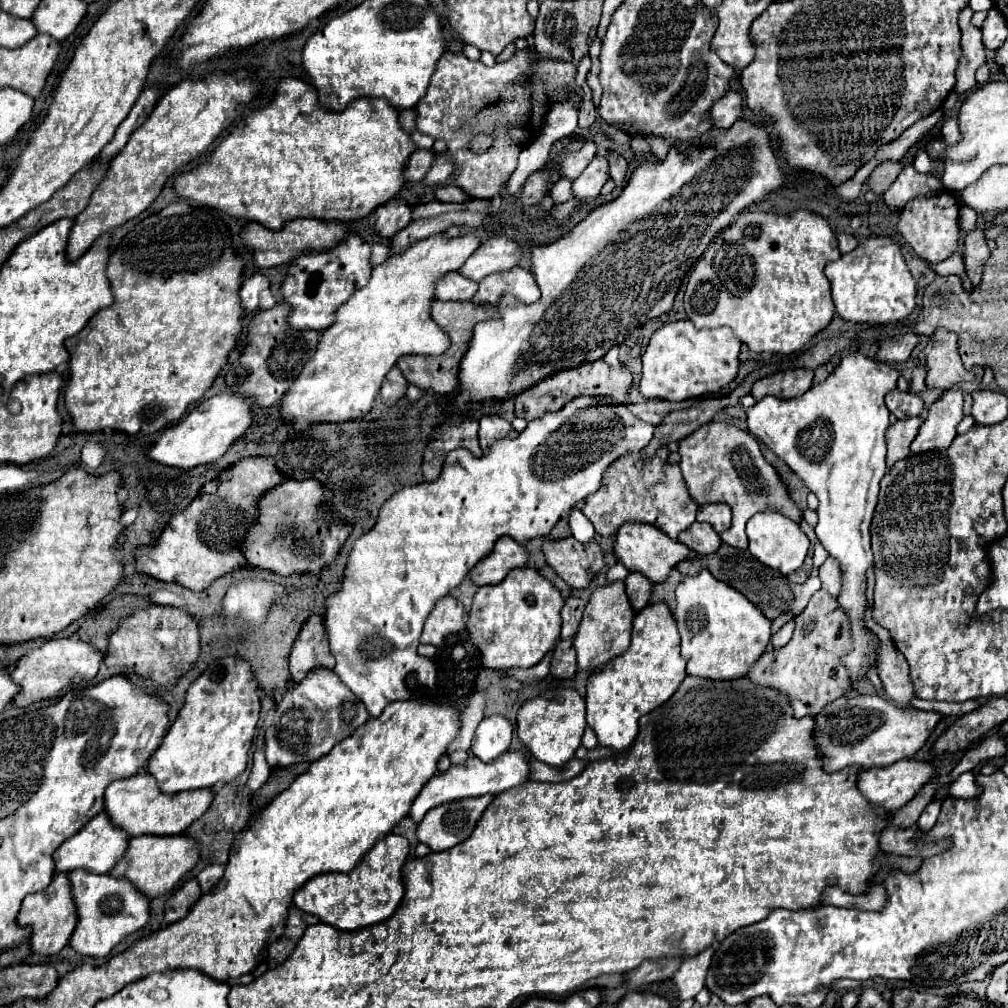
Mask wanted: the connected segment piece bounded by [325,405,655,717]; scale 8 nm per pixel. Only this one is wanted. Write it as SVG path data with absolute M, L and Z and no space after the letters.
M599 405L599 407L589 407L589 409L583 409L583 411L577 411L573 415L569 415L569 407L561 409L559 413L547 413L543 415L541 419L535 419L535 421L529 421L529 425L525 427L525 431L519 433L517 439L501 439L501 441L495 441L491 445L491 451L483 457L475 457L471 451L467 449L457 449L457 451L451 451L447 455L447 461L443 465L443 473L437 481L433 483L421 483L421 485L413 485L413 487L405 487L401 491L397 491L381 509L381 515L379 515L379 521L377 525L365 533L363 537L359 537L355 541L355 547L349 555L349 563L347 563L347 569L345 569L345 581L343 581L343 587L333 593L329 599L327 599L327 615L325 615L325 631L329 635L329 645L331 645L331 651L337 659L337 665L335 665L335 673L341 677L341 681L353 689L353 693L365 703L365 707L369 709L371 717L379 717L383 713L383 709L393 703L393 701L407 701L407 699L419 699L421 693L419 691L413 691L407 683L407 677L409 675L415 675L415 681L427 689L435 689L435 683L437 683L437 665L429 659L429 657L421 657L417 653L417 645L419 645L419 635L421 635L421 629L423 629L423 623L429 615L429 611L433 609L433 605L445 597L451 589L455 589L465 577L467 573L471 571L471 567L481 561L483 557L489 555L489 551L493 549L495 541L499 537L511 537L513 541L517 543L525 543L529 539L537 539L537 537L545 537L551 533L551 529L557 525L557 521L579 501L583 501L585 497L593 495L599 487L601 487L601 479L603 479L603 473L605 469L621 455L625 453L635 453L635 451L641 451L647 447L647 443L653 439L653 431L655 427L649 425L649 423L643 423L641 419L637 419L625 405Z

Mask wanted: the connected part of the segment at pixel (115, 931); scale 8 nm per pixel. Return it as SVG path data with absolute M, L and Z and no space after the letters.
M85 869L69 873L69 881L75 895L79 923L71 935L71 947L89 957L105 957L111 949L129 933L141 929L149 921L149 897L143 895L129 879L113 875L95 875Z

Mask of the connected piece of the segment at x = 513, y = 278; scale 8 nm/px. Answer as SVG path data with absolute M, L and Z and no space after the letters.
M517 267L509 273L497 273L493 277L481 279L473 301L477 305L497 305L503 295L513 295L521 303L535 303L541 297L541 291L533 279L533 273Z

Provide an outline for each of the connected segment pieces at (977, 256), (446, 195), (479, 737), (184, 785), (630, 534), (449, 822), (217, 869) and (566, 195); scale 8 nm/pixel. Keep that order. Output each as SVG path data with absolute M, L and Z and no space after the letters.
M981 225L973 227L967 233L965 245L967 245L967 253L965 253L967 275L969 275L971 283L975 287L979 287L981 285L981 279L983 279L983 265L991 257L991 251L989 251L987 241L985 241L985 229Z
M453 185L439 189L435 195L437 195L437 199L439 199L441 203L467 203L467 201L473 199L471 195L463 193L459 187L453 187Z
M503 715L485 717L475 731L471 751L481 761L493 761L509 749L511 735L513 735L513 725Z
M233 655L211 661L191 683L185 695L185 705L147 767L165 793L215 787L219 781L227 783L245 771L247 753L261 711L257 689L259 683L249 661Z
M625 523L619 529L617 539L615 539L615 555L629 571L639 571L653 583L665 581L677 563L685 559L701 559L699 553L693 553L689 547L667 537L661 529L653 525L643 525L643 523Z
M483 795L433 807L417 827L419 841L429 845L431 851L445 851L455 847L473 833L491 799L493 795Z
M209 865L197 875L197 881L199 881L203 893L207 893L223 877L223 869L225 869L225 865Z
M563 177L563 179L555 185L555 189L553 189L553 193L551 193L551 199L553 199L555 203L565 203L565 201L569 201L569 199L573 197L571 185L573 185L573 181L567 179L567 177Z

